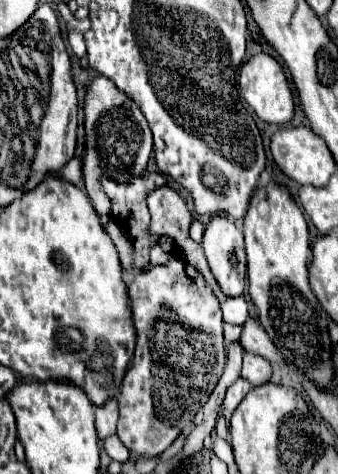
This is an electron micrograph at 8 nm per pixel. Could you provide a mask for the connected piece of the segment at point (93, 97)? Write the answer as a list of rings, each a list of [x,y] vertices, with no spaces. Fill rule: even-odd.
[[[96,76],[86,92],[86,104],[84,104],[84,130],[86,130],[86,158],[84,158],[84,188],[100,216],[110,216],[112,200],[102,192],[102,186],[98,178],[112,176],[112,178],[132,178],[132,174],[140,174],[146,170],[148,158],[152,154],[152,132],[150,126],[142,114],[142,110],[132,102],[130,96],[126,96],[122,90],[118,90],[108,78]]]

